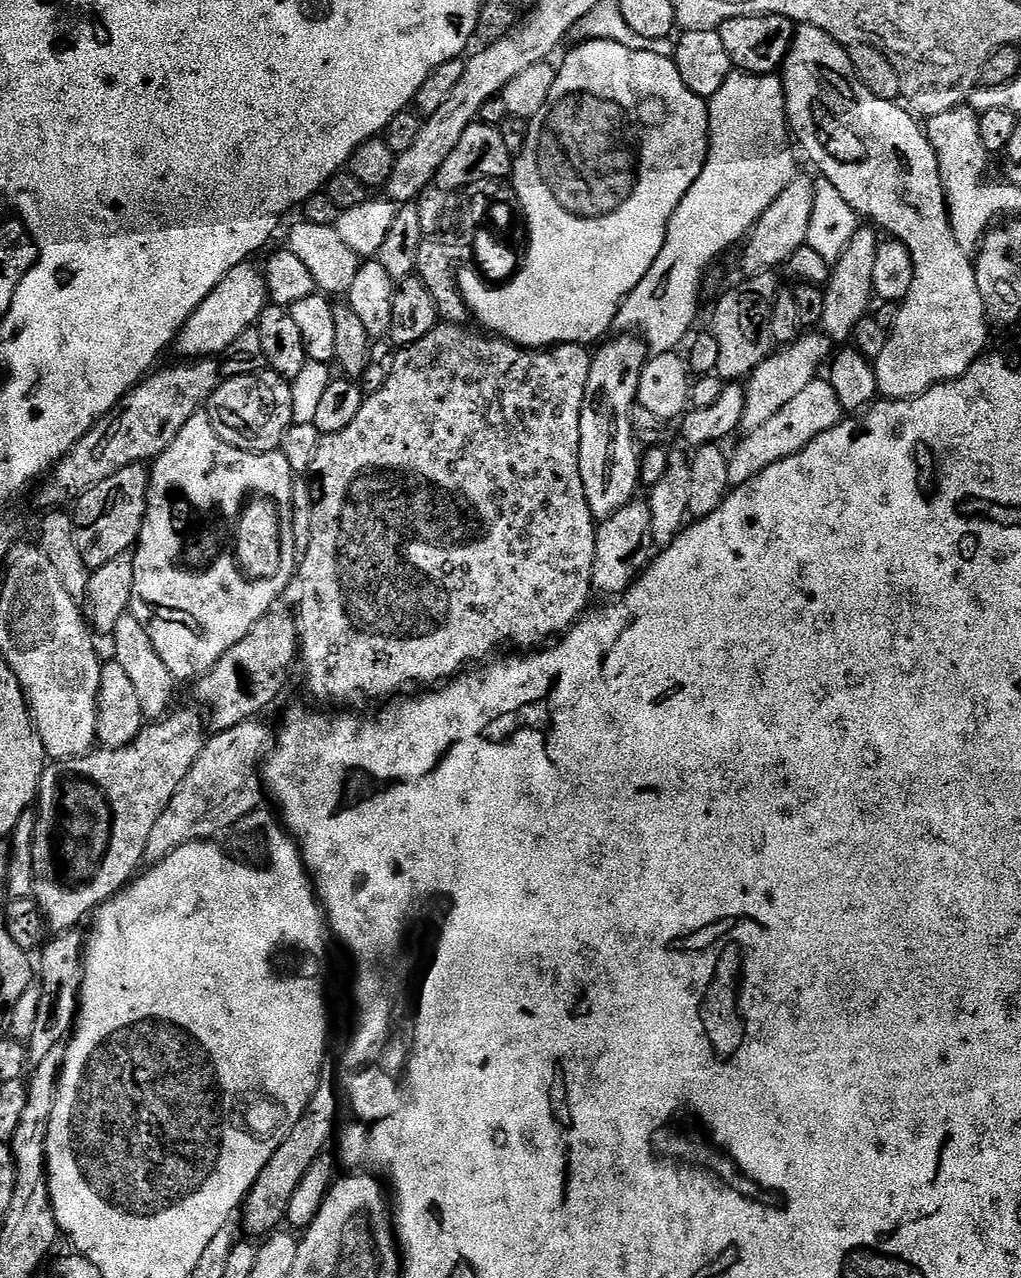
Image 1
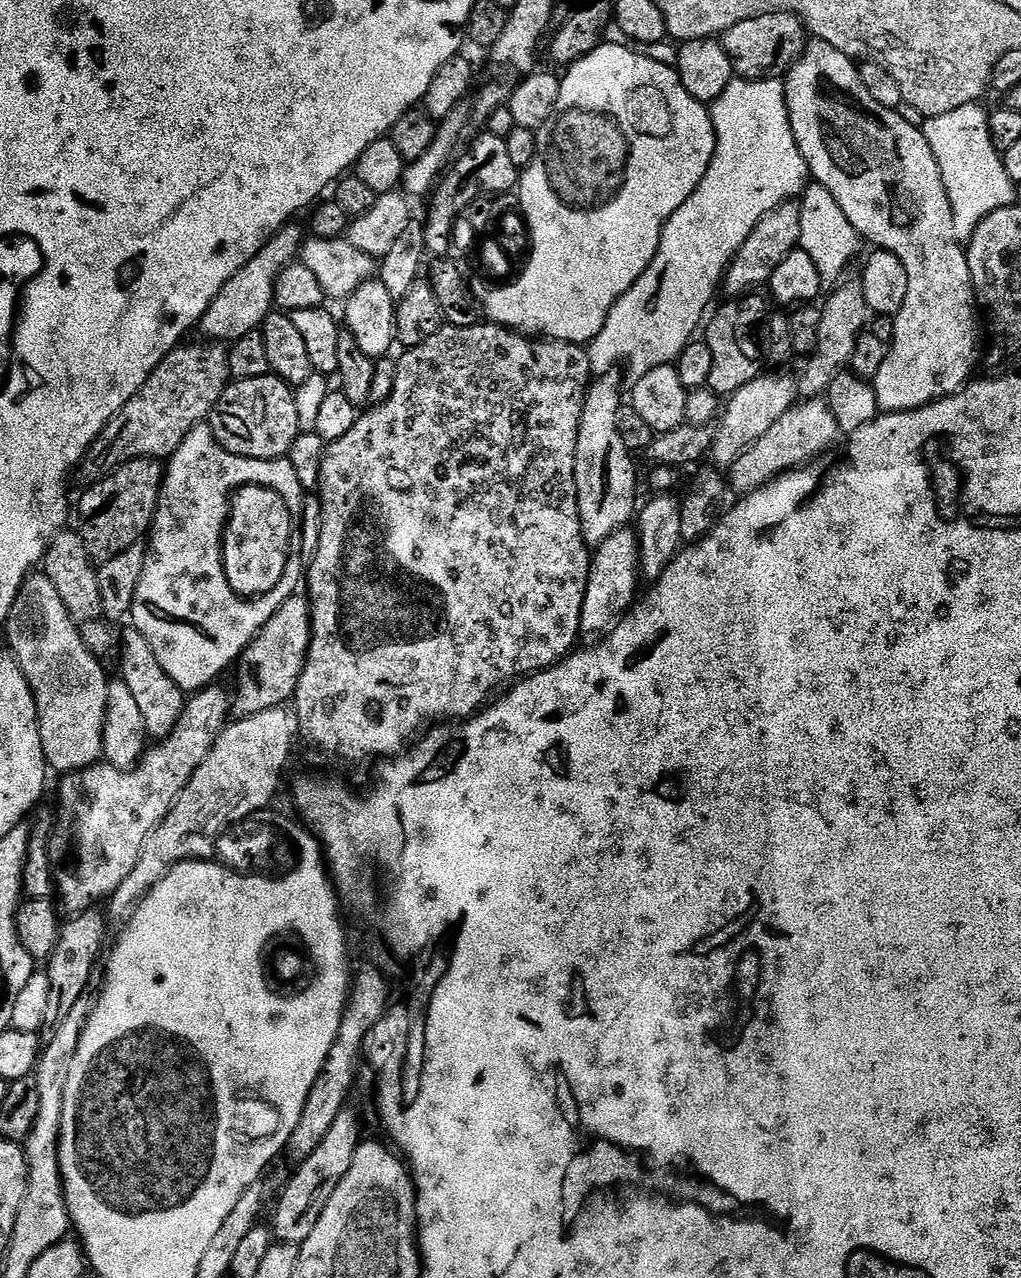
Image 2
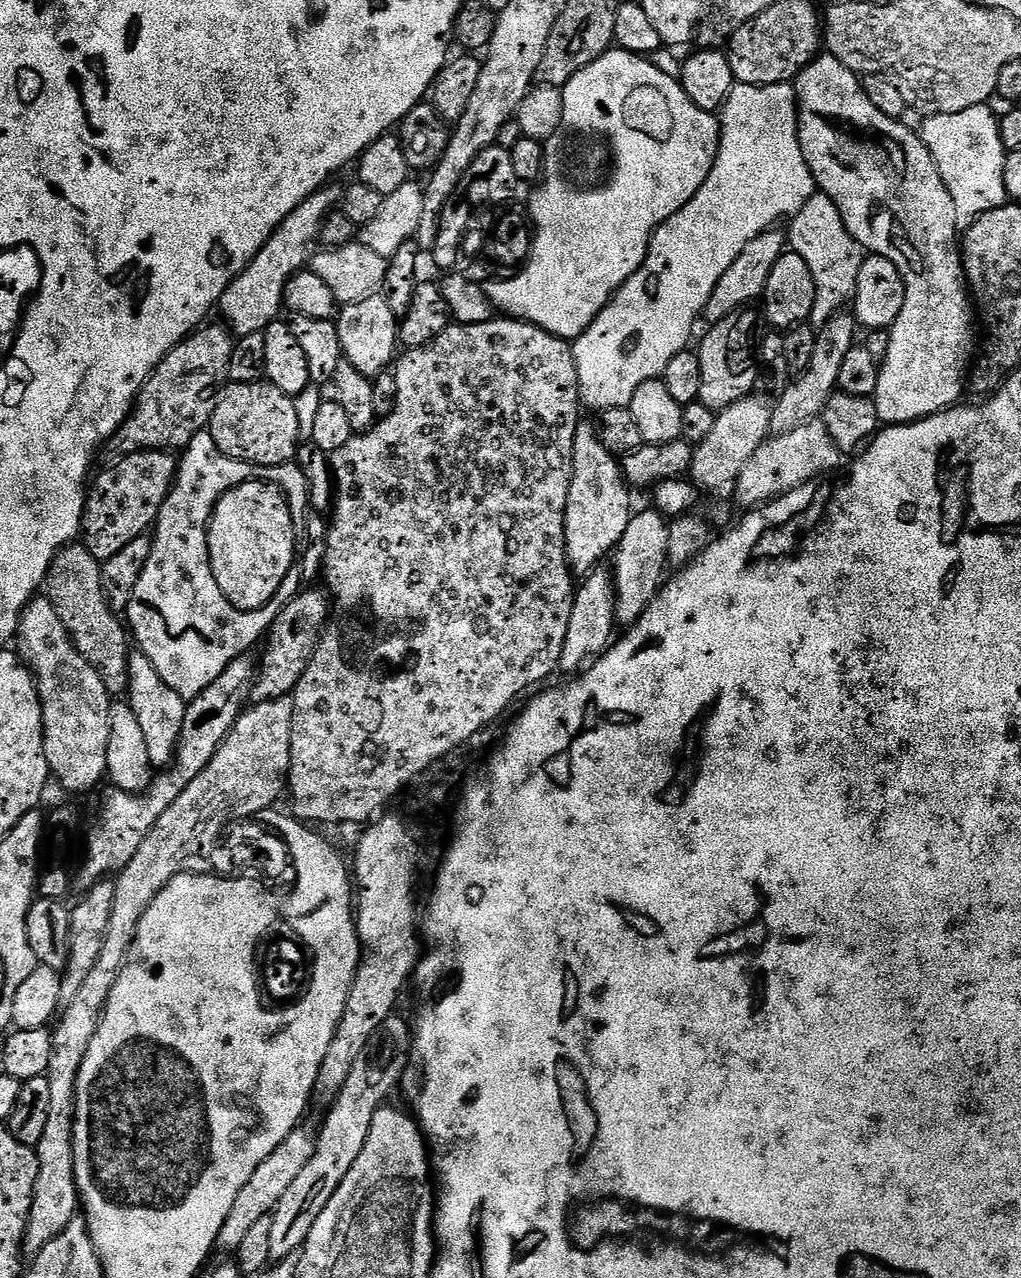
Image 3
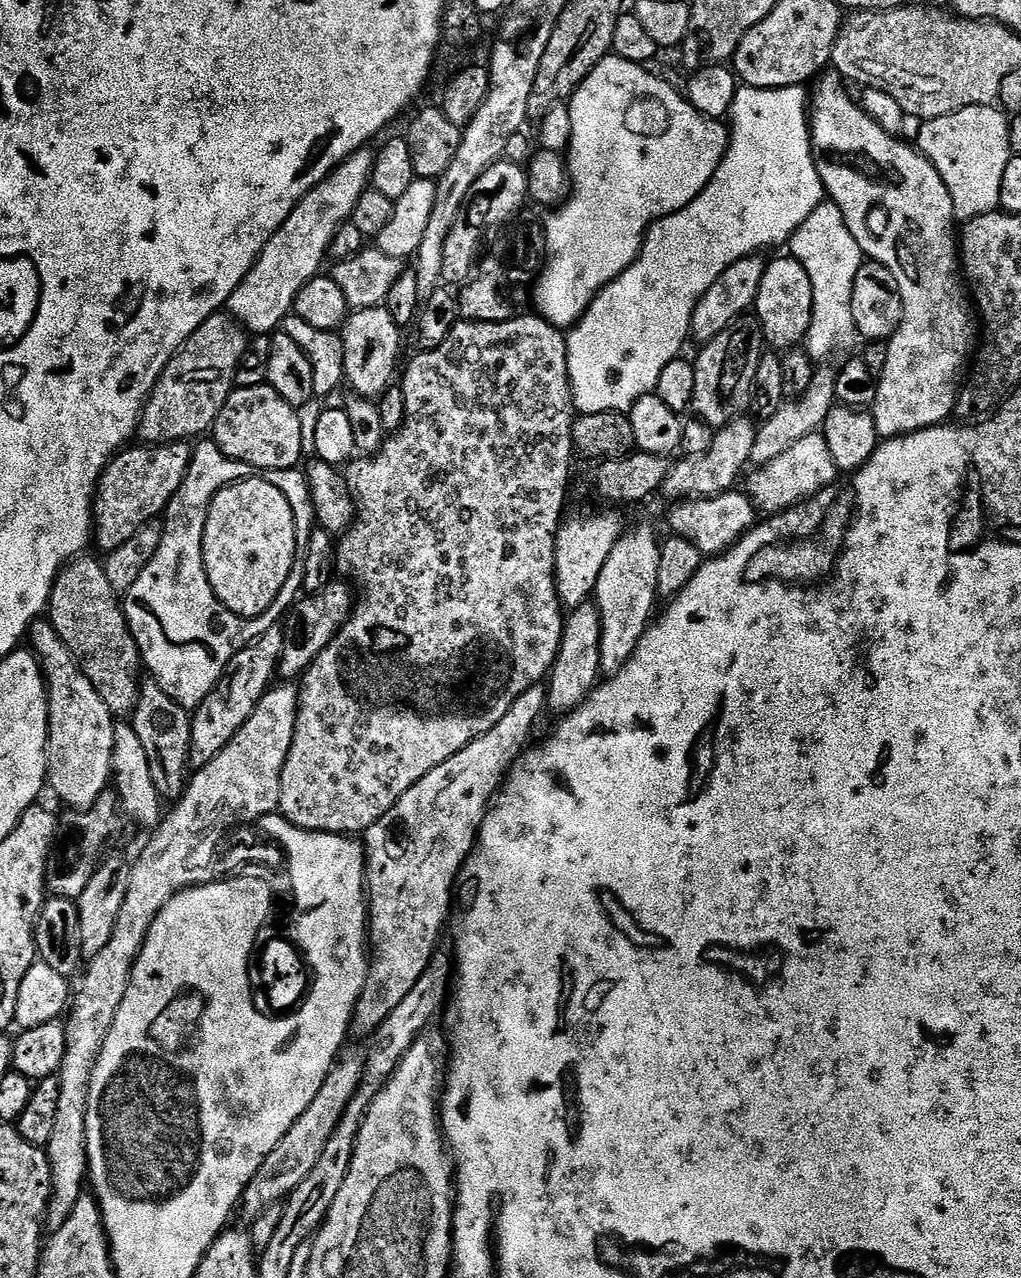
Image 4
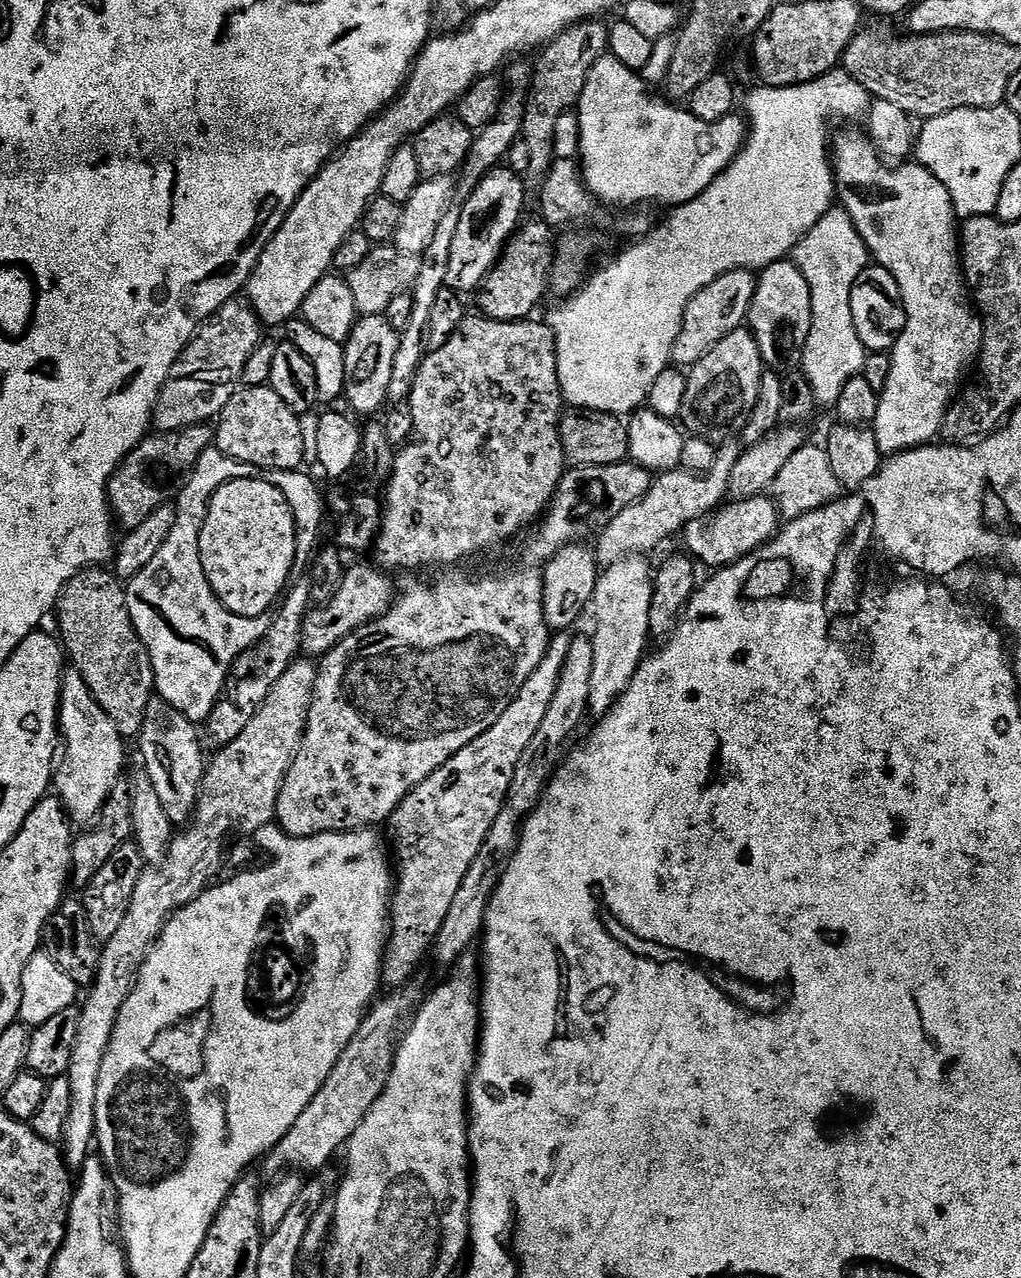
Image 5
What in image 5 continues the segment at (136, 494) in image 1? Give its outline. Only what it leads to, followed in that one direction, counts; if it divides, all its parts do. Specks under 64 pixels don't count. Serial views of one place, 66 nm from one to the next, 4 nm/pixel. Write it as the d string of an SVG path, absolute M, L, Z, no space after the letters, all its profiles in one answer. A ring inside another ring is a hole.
M195 424L177 432L156 432L145 438L118 465L115 474L108 480L108 506L115 523L119 527L121 524L121 529L124 530L142 526L142 522L146 522L146 518L150 518L150 514L154 514L154 510L158 510L165 503L164 484L171 480L179 481L191 472L200 455L207 448L213 447L213 444L213 429L203 424Z

